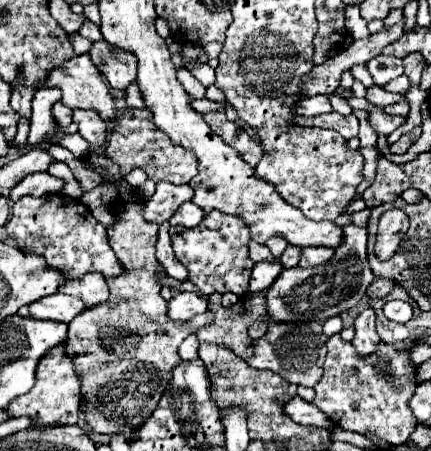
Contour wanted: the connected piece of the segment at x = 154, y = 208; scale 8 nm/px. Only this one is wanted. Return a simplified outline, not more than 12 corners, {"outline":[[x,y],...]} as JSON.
{"outline":[[158,182],[144,202],[144,218],[162,224],[188,200],[192,188]]}

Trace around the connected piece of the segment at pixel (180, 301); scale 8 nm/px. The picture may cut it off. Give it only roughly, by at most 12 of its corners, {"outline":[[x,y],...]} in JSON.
{"outline":[[178,292],[168,302],[168,318],[190,320],[208,310],[194,292]]}

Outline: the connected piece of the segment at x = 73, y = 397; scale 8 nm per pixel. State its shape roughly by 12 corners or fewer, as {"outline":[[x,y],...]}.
{"outline":[[64,344],[40,358],[36,384],[8,414],[38,428],[78,424],[80,378]]}

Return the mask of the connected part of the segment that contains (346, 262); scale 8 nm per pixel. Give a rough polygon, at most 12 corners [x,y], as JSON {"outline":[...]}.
{"outline":[[366,228],[334,256],[282,270],[266,292],[278,322],[324,322],[356,306],[374,274]]}

